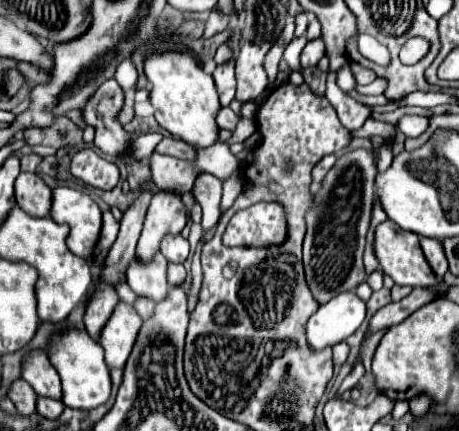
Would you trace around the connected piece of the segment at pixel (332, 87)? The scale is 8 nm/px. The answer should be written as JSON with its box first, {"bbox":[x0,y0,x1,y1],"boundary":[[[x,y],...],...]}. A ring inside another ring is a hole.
{"bbox":[318,57,372,131],"boundary":[[[322,57],[318,67],[322,71],[328,73],[328,89],[326,89],[326,99],[332,103],[332,107],[336,109],[340,121],[344,123],[349,131],[354,131],[364,125],[365,120],[372,114],[372,109],[358,101],[354,101],[352,97],[348,97],[346,93],[342,93],[342,89],[336,85],[336,73],[330,71],[328,67],[328,59]]]}

